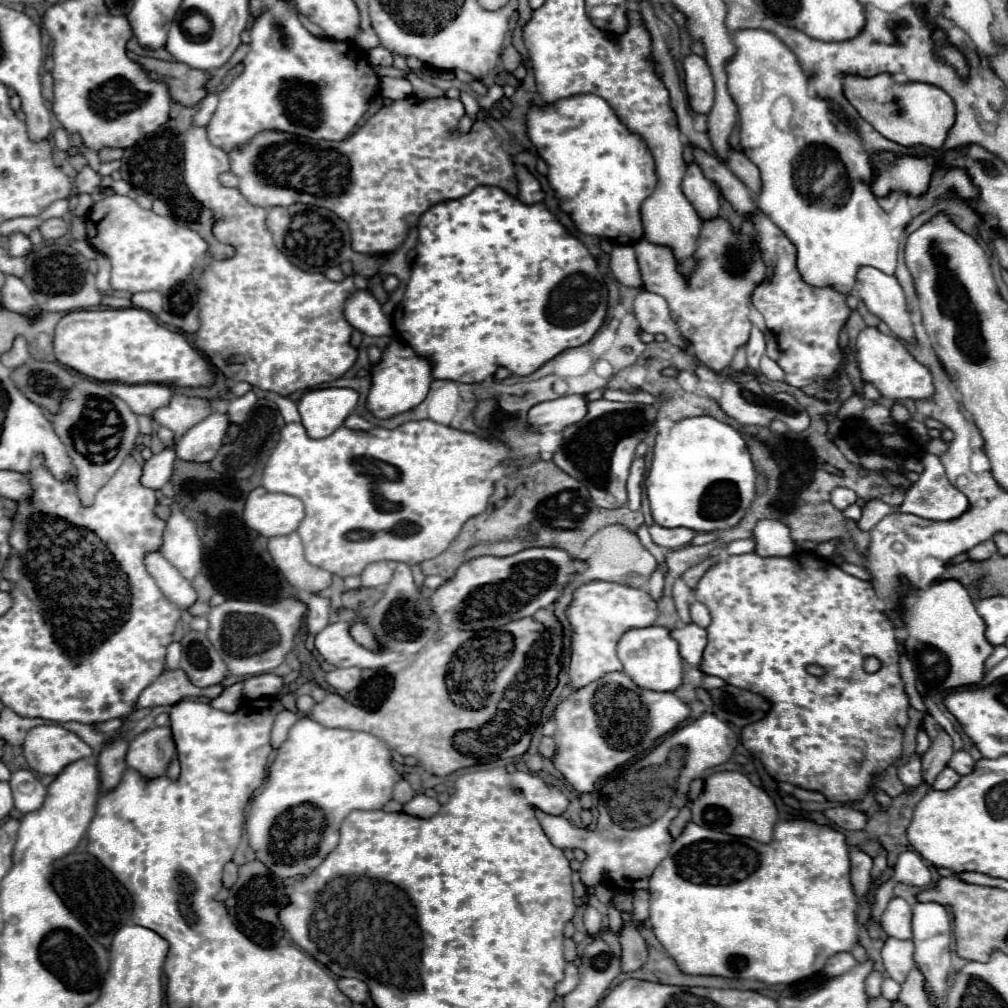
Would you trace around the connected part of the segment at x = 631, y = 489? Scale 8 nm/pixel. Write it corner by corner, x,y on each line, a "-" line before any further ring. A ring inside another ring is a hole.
636,458
630,468
630,476
628,476
628,508
630,510
640,510
644,472
646,472
644,460

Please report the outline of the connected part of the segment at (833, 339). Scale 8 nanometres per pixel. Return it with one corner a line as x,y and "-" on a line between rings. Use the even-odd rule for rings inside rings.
758,214
754,224
762,258
768,266
768,278
752,294
752,304
764,316
768,330
776,336
780,350
778,364
786,372
784,380
810,396
834,400
834,390
826,388
826,382
836,380
840,370
842,352
838,348
838,336
852,314
846,304
846,294
840,294
832,286
816,288
806,284
796,266
796,246
786,234
764,214

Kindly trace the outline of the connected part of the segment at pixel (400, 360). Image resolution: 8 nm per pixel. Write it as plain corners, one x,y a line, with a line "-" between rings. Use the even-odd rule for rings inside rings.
392,340
392,344
382,354
384,354
382,362
372,368
372,388
368,394
368,410
376,418
390,418
412,410
426,398
432,382
432,366
428,360
416,356
416,352
408,344
400,344
398,340

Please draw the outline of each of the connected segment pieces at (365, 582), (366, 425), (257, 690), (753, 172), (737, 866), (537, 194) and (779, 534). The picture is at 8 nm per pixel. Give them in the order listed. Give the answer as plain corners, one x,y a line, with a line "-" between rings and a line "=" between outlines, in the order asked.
374,562
368,564
360,576
362,580
362,588
382,588
390,582
392,572
394,572
396,564
394,562
=
352,414
352,416
344,422
344,426
346,426
346,428
352,428
352,430
370,430
374,424
368,422
366,418
358,416
358,414
=
260,674
260,676
252,676
244,680
244,688
242,688
242,696
252,700
252,698
270,698
274,694
280,692
282,688
282,678
274,676
274,674
=
732,152
728,158
730,170
754,192
758,194
762,190
762,180
760,180
760,170
756,164
752,164
742,152
=
806,818
796,820
782,820
776,824
774,838
768,844
756,842
752,838
736,838
712,828
696,826
694,822
688,822
684,832
674,838
670,854
660,862
660,866
650,876
650,924
664,946
664,950
676,960
682,972
686,974
704,974
704,976
726,976
726,978
744,978
744,980
758,980
764,984
792,984
802,978
808,978
816,972
820,972
826,964
826,960
838,952
850,952
854,944
858,942
858,896
854,894
852,882
850,882
850,846
846,844
844,832
836,830
834,826
826,824
820,826
=
516,164
516,178
518,178
518,198
524,204
536,204
544,200
544,190
534,174
522,164
=
760,520
754,528
754,540
760,556
792,556
796,552
790,528
780,520

